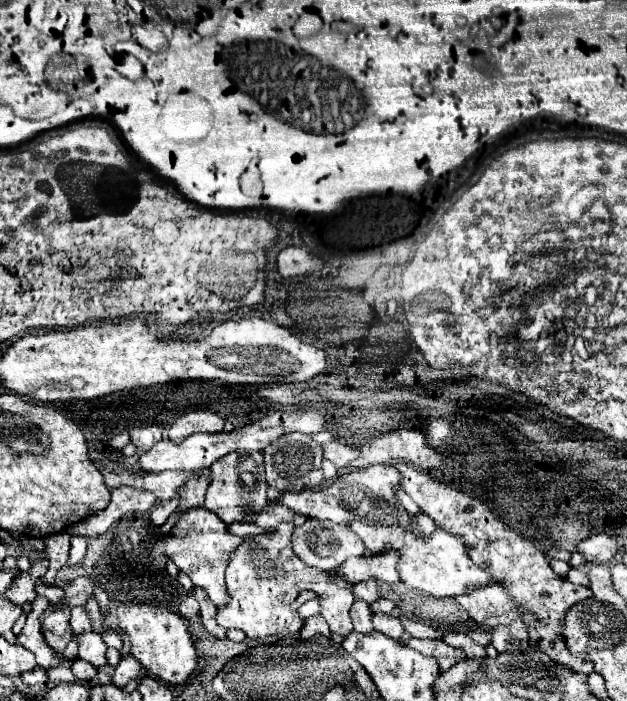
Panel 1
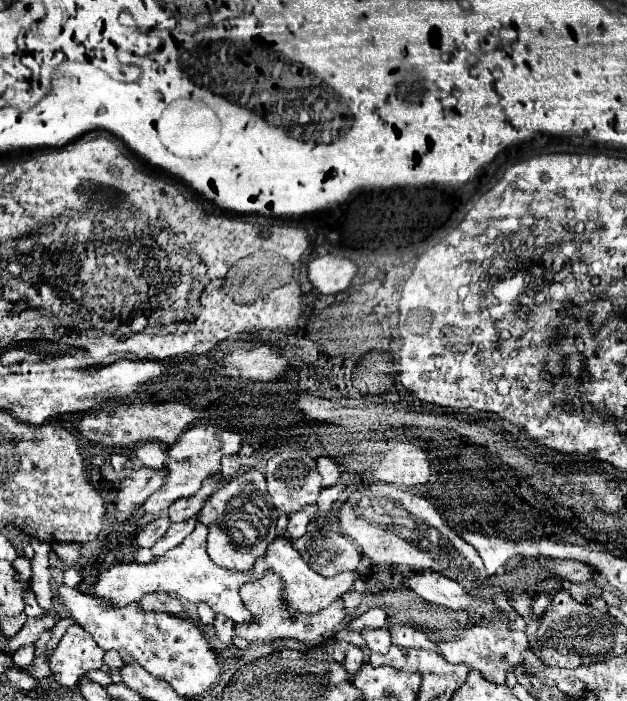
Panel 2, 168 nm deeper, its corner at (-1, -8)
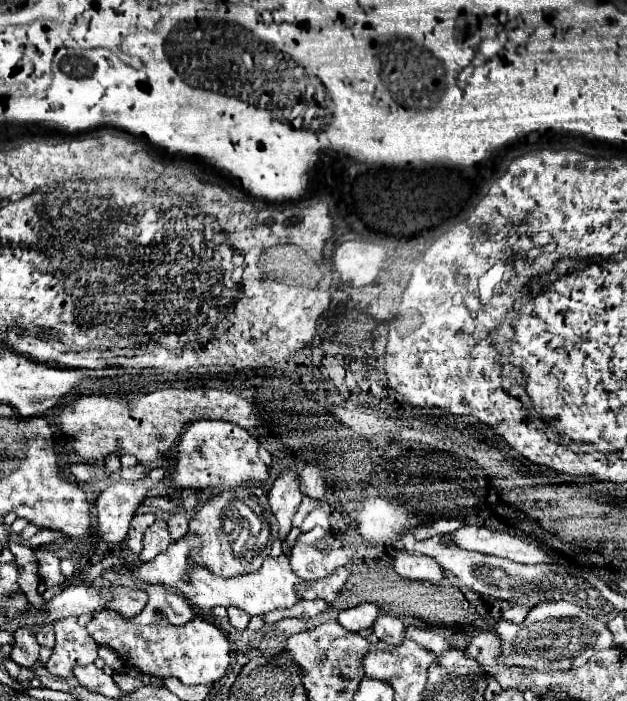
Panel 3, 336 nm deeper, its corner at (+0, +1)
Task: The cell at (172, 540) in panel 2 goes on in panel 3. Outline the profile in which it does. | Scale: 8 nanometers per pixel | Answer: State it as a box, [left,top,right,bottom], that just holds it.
[140,519,170,561]

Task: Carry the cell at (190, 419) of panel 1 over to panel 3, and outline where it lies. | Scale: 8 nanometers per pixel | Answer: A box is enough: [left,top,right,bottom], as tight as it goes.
[170,421,268,489]

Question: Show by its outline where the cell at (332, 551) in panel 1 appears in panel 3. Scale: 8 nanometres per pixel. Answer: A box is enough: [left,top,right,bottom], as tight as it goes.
[290,527,346,581]

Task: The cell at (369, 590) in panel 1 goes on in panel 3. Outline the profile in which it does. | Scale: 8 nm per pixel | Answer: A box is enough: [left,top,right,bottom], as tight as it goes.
[296,568,349,603]

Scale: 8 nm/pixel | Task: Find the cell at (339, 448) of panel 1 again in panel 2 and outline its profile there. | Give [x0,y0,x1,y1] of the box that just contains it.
[317,456,341,486]

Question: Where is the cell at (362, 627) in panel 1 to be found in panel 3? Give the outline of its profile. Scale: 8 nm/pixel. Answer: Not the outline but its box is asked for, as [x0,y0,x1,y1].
[372,615,406,645]

